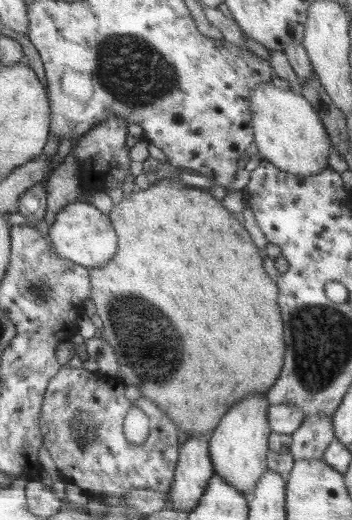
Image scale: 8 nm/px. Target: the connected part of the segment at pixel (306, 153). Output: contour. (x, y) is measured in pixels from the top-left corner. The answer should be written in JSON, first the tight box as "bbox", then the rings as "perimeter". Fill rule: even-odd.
{"bbox":[249,83,331,177],"perimeter":[[[273,83],[255,86],[249,97],[254,141],[261,160],[273,163],[279,170],[298,177],[313,176],[329,170],[331,142],[317,109],[310,100],[291,89],[275,87]]]}

